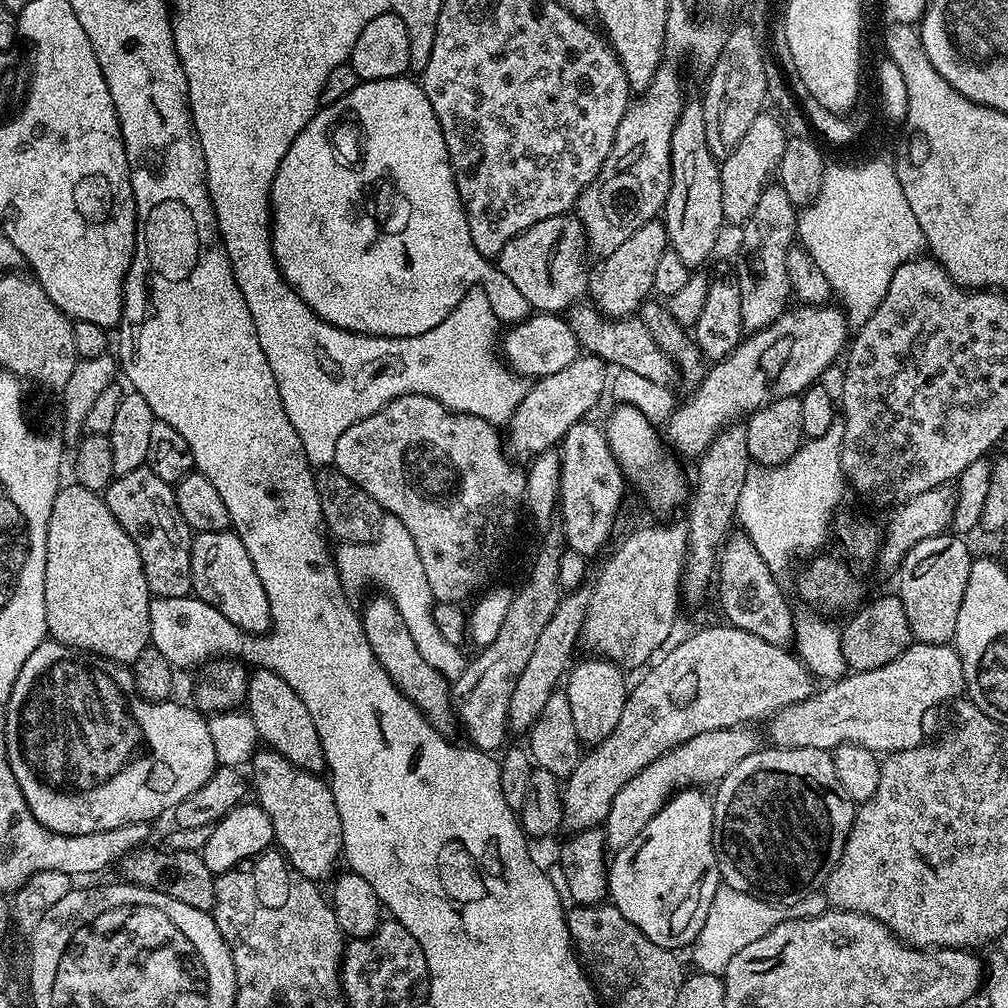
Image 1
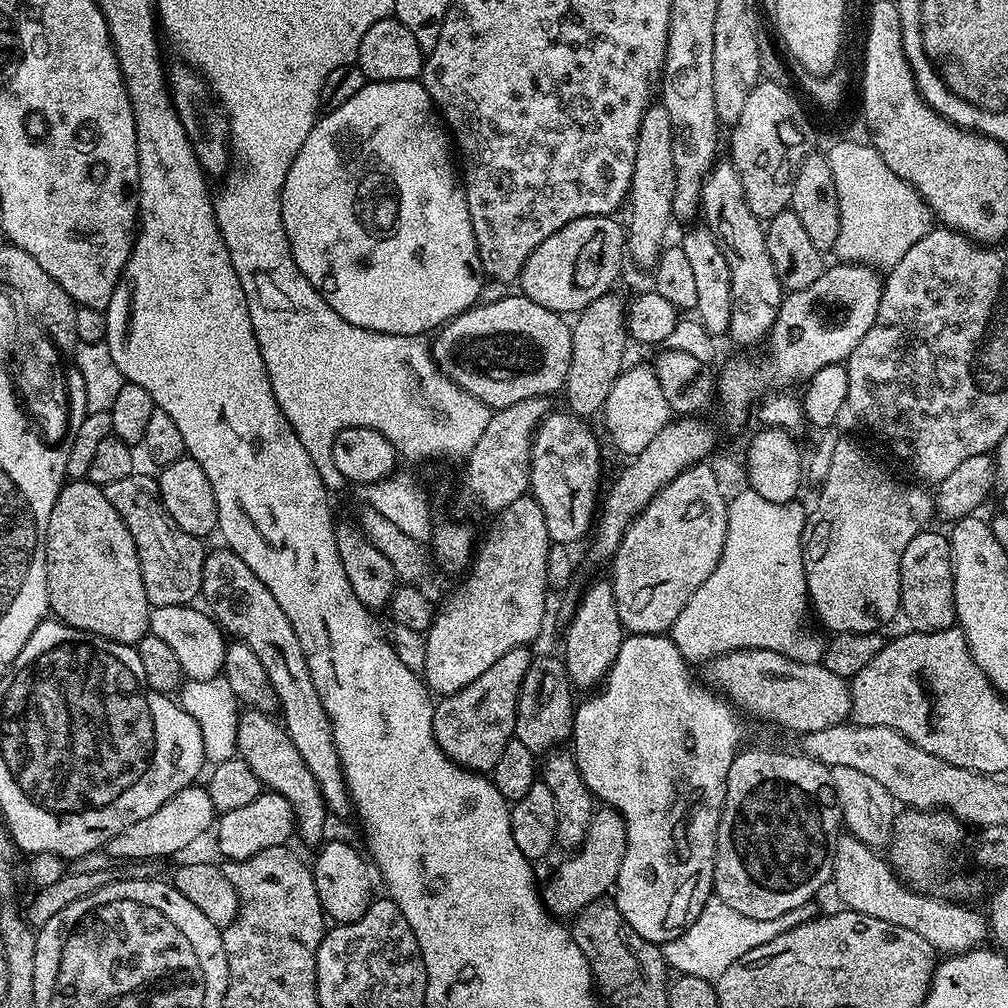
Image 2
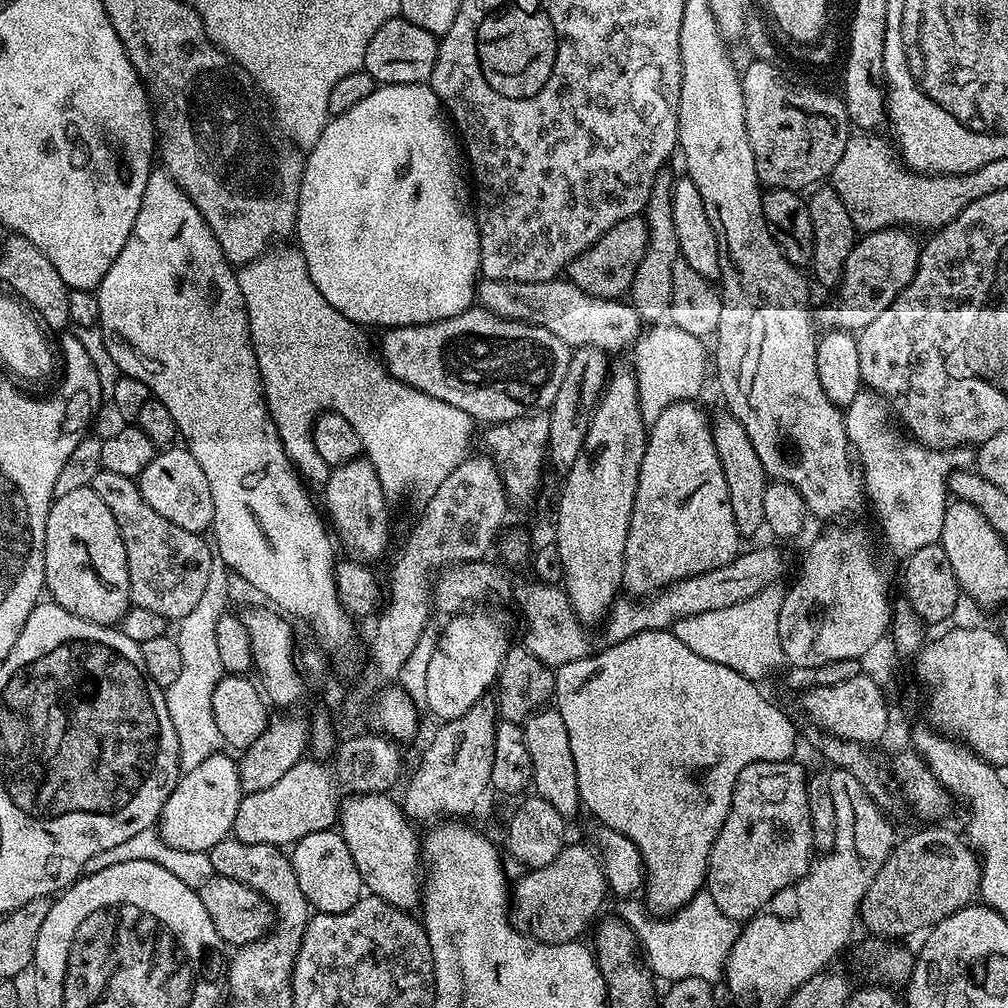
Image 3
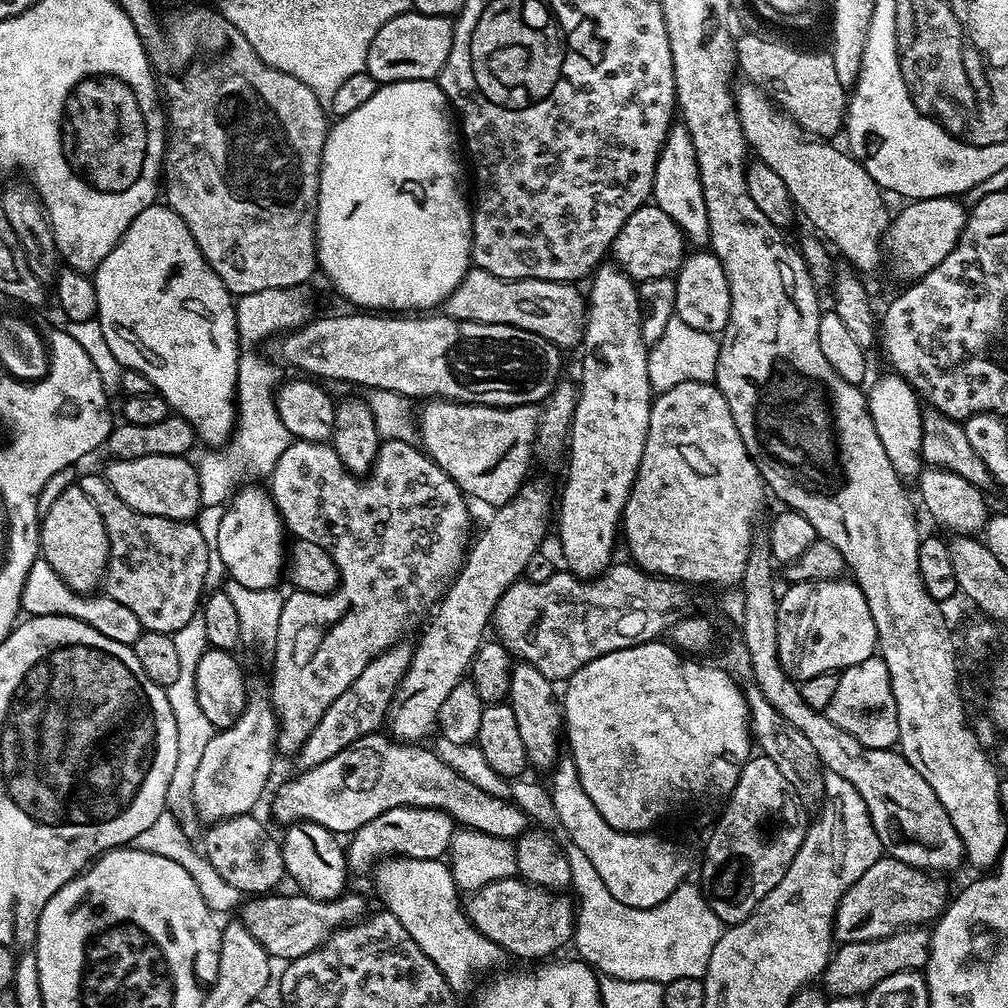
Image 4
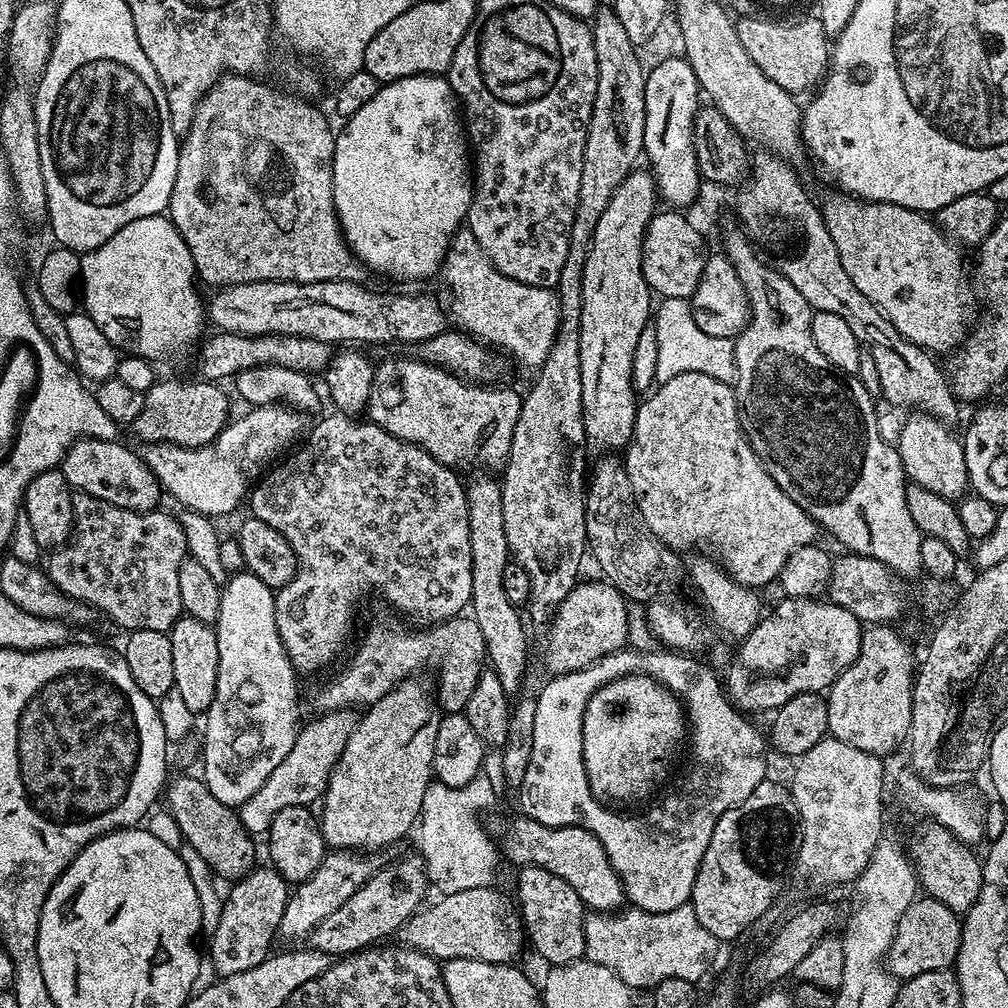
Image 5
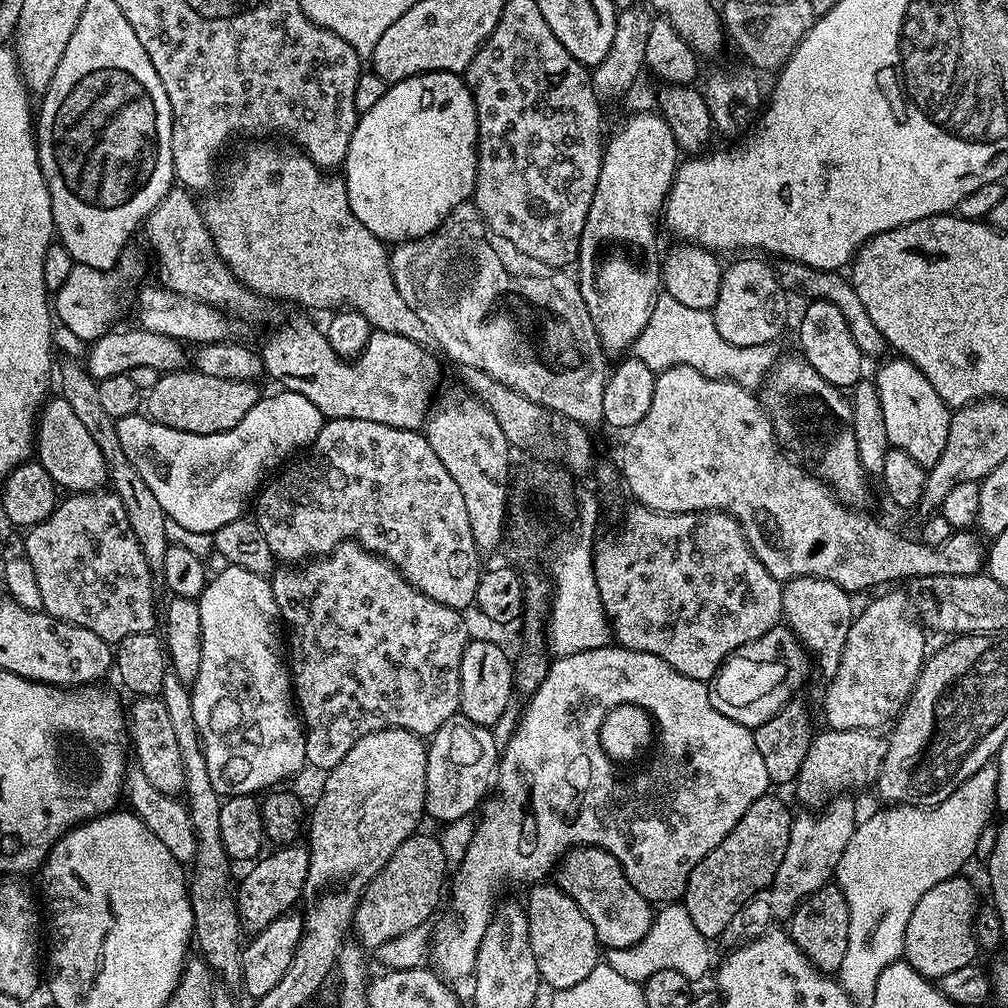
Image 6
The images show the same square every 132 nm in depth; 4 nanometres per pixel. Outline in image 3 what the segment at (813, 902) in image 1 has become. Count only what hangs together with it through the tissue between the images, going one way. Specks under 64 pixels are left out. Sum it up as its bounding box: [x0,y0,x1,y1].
[618,890,738,982]

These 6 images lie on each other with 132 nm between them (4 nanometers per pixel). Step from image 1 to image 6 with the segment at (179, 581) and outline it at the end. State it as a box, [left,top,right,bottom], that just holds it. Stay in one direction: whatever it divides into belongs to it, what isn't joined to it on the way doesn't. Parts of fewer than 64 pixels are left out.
[23,491,157,642]

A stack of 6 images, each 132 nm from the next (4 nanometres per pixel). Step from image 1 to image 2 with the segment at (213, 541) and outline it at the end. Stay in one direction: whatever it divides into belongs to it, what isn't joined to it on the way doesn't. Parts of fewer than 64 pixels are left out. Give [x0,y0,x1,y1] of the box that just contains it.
[202,546,353,817]

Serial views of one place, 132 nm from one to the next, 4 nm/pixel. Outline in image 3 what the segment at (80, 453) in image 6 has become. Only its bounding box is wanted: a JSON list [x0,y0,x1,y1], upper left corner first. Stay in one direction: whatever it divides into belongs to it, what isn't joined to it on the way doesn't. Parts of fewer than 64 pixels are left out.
[138,446,214,534]

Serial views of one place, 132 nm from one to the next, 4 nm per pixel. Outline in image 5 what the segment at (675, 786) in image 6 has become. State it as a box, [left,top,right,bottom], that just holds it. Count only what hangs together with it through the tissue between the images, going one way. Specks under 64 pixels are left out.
[518,650,769,912]

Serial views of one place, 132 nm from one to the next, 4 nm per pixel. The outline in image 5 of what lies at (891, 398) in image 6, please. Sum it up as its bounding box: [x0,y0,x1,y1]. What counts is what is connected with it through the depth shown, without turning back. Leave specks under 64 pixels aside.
[894,411,969,502]

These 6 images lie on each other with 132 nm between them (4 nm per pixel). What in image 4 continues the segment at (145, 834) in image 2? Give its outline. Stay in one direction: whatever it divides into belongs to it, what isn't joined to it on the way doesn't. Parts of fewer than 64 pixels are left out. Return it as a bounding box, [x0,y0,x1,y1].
[194,696,278,821]

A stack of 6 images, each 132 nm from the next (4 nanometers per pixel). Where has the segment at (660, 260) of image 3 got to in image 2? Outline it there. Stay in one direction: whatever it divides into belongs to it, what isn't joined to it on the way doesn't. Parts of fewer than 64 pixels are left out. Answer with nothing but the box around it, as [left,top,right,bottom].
[626,102,675,269]

